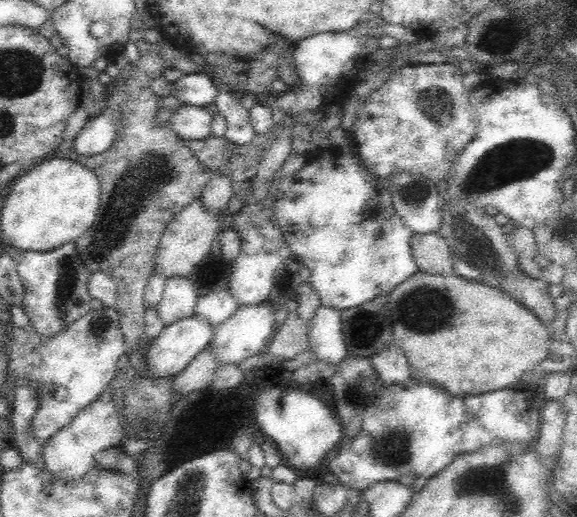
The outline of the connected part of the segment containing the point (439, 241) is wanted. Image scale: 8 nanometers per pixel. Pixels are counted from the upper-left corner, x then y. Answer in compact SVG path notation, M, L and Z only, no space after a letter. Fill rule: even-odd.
M414 233L414 235L412 235L412 239L410 239L410 246L413 257L415 258L420 271L434 275L442 274L443 271L453 273L452 253L450 252L450 248L448 248L446 241L442 238L442 236L440 236L440 233Z

